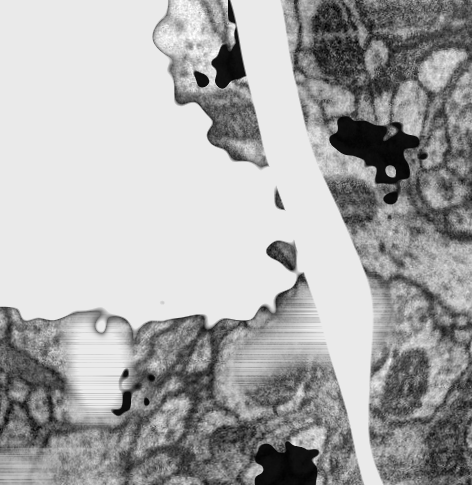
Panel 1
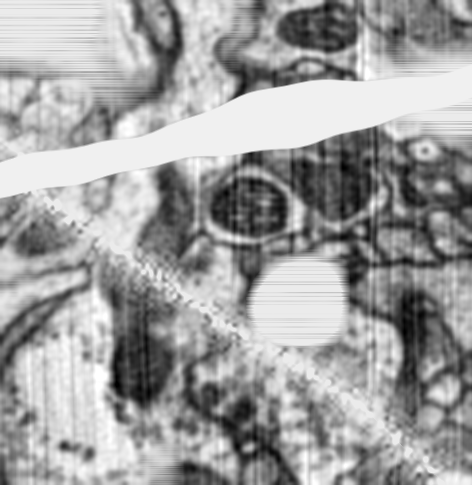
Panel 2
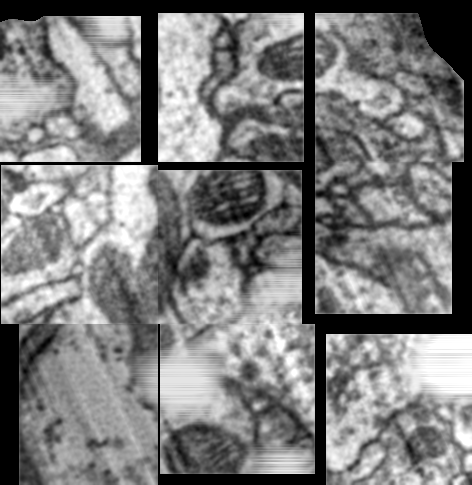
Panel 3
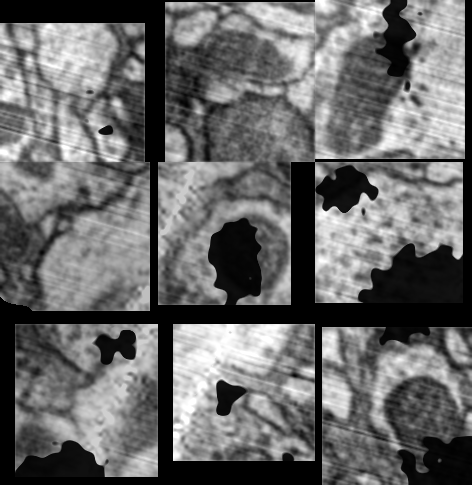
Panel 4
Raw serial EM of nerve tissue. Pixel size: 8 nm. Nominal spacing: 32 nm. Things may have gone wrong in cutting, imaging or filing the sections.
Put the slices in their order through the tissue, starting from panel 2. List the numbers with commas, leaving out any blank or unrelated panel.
2, 3, 1, 4

